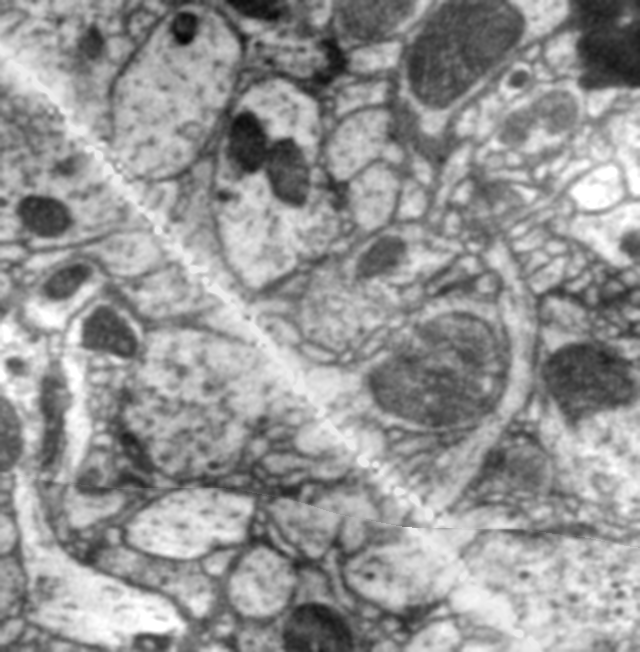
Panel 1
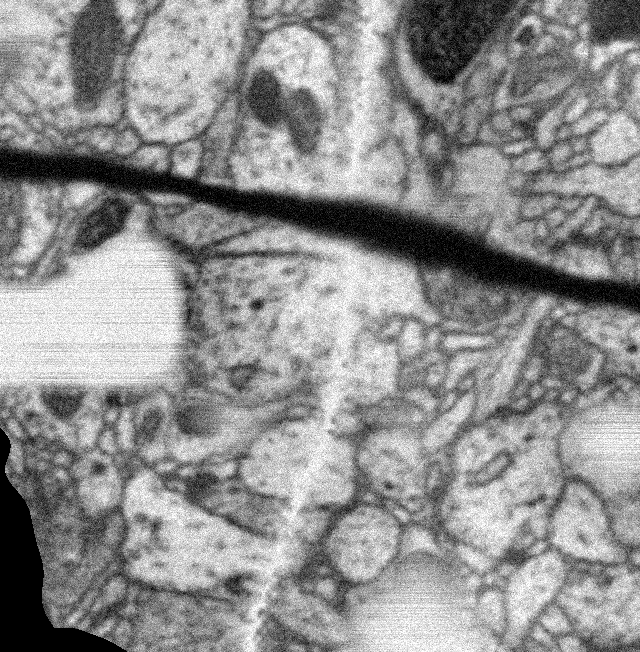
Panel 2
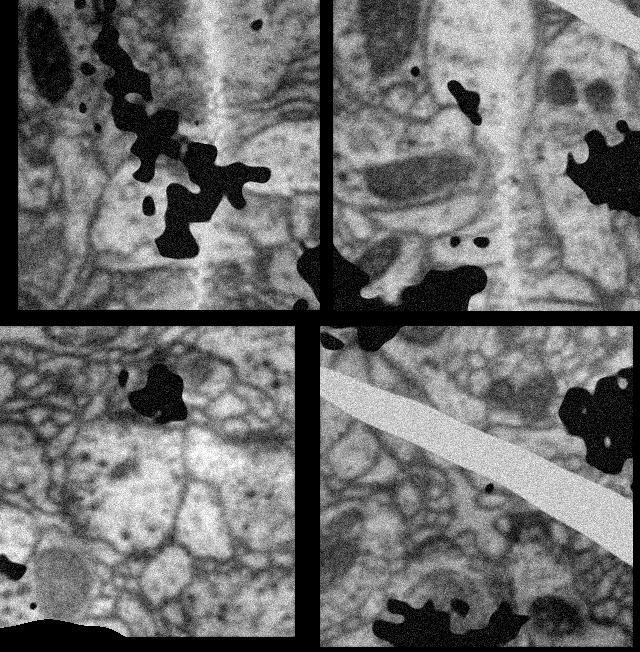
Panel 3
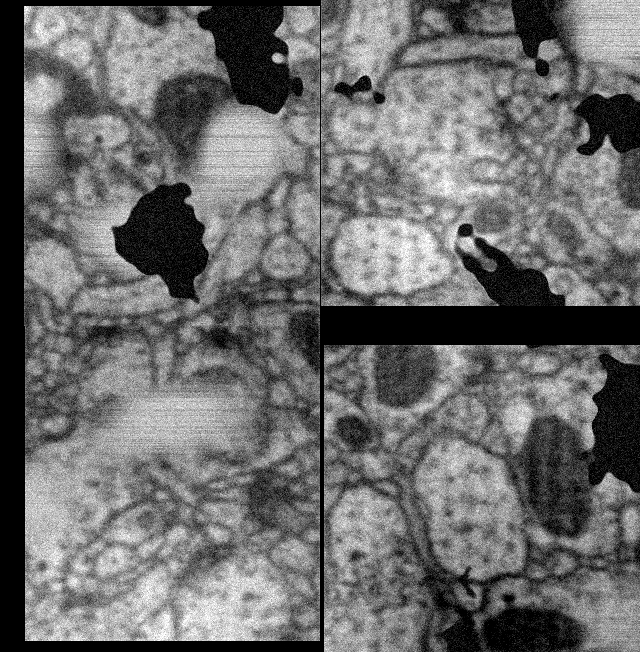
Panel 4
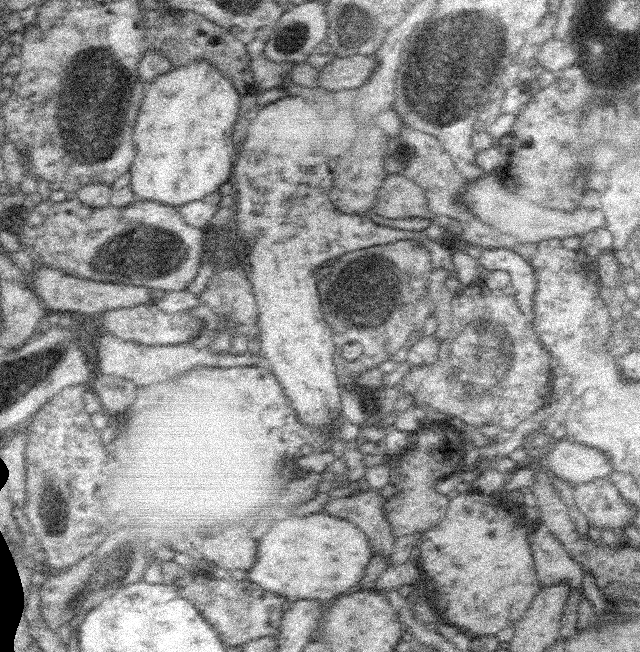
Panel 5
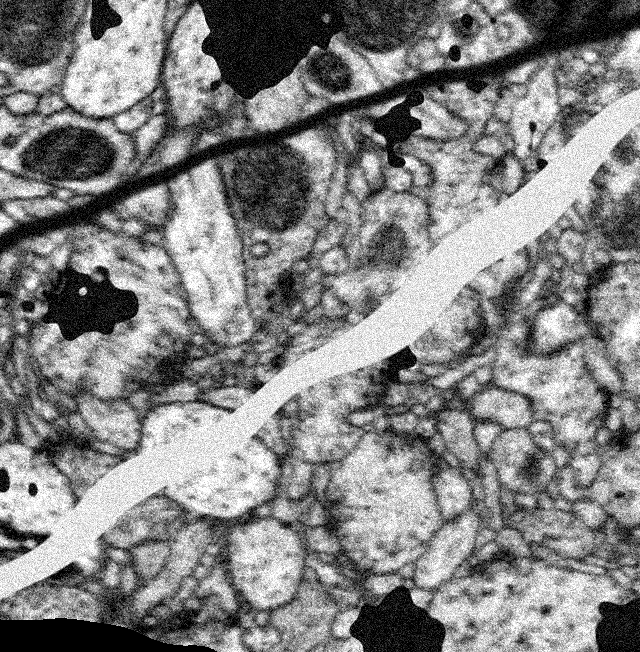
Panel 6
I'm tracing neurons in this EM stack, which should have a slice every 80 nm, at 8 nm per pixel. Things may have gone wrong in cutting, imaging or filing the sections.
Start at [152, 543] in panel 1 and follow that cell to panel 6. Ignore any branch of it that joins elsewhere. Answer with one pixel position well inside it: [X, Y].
[214, 471]

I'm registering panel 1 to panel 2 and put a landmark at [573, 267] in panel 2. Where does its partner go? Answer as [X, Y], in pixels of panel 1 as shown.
[555, 305]

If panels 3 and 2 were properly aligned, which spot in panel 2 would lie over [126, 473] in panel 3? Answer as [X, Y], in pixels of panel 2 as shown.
[500, 469]

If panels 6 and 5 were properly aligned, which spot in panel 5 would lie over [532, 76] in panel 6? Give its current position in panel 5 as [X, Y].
[618, 168]

